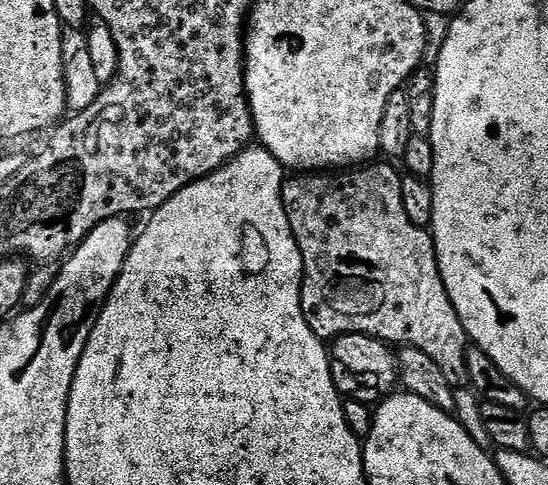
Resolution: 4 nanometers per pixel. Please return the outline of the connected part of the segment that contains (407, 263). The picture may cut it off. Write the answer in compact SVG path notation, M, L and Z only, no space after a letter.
M367 163L362 167L352 168L350 171L340 172L338 175L295 175L292 179L284 180L283 205L287 209L287 218L291 224L291 230L295 236L295 242L299 245L301 259L303 260L303 286L301 287L301 307L309 327L316 335L324 339L334 339L341 333L364 333L375 337L378 341L390 343L395 347L406 347L425 351L433 363L445 375L445 379L453 387L466 386L467 380L467 350L469 338L449 295L445 291L445 283L441 279L441 271L435 254L435 239L424 226L415 225L405 215L405 207L401 203L403 194L403 177L391 165L375 165Z

